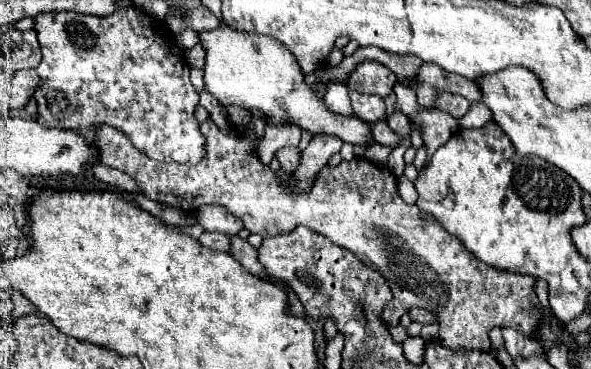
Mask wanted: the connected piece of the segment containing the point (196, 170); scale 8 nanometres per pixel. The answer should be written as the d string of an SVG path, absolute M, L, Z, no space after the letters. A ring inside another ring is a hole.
M211 118L205 120L201 126L213 126L213 146L207 148L207 158L195 166L153 162L147 156L143 156L121 130L107 124L97 128L95 146L99 150L101 162L109 168L129 174L137 182L141 194L147 196L149 200L163 202L175 208L185 208L185 212L195 212L203 204L225 206L231 214L243 220L245 228L251 234L259 234L263 238L287 234L295 226L303 224L313 232L327 236L333 244L347 248L363 264L369 264L369 268L381 272L381 276L385 276L387 284L391 286L393 300L383 310L383 320L389 326L397 326L399 318L405 312L409 312L413 306L419 306L437 314L441 324L441 330L439 330L441 344L445 344L447 348L467 348L467 350L473 348L473 350L485 350L485 352L491 348L487 332L493 326L511 326L525 336L533 334L533 330L537 328L539 312L537 308L533 308L539 304L533 290L535 278L513 274L507 270L497 270L477 260L463 246L463 242L459 242L459 238L445 232L441 224L433 220L433 216L425 216L425 212L421 212L417 206L409 206L403 202L403 198L397 192L397 178L387 166L375 166L367 158L355 158L351 162L341 162L339 166L327 164L319 172L309 192L289 192L289 188L285 188L283 184L277 184L277 176L285 180L287 172L281 172L281 170L275 172L267 164L263 164L257 156L255 144L249 138L241 136L235 128L231 128L229 132L223 132Z

